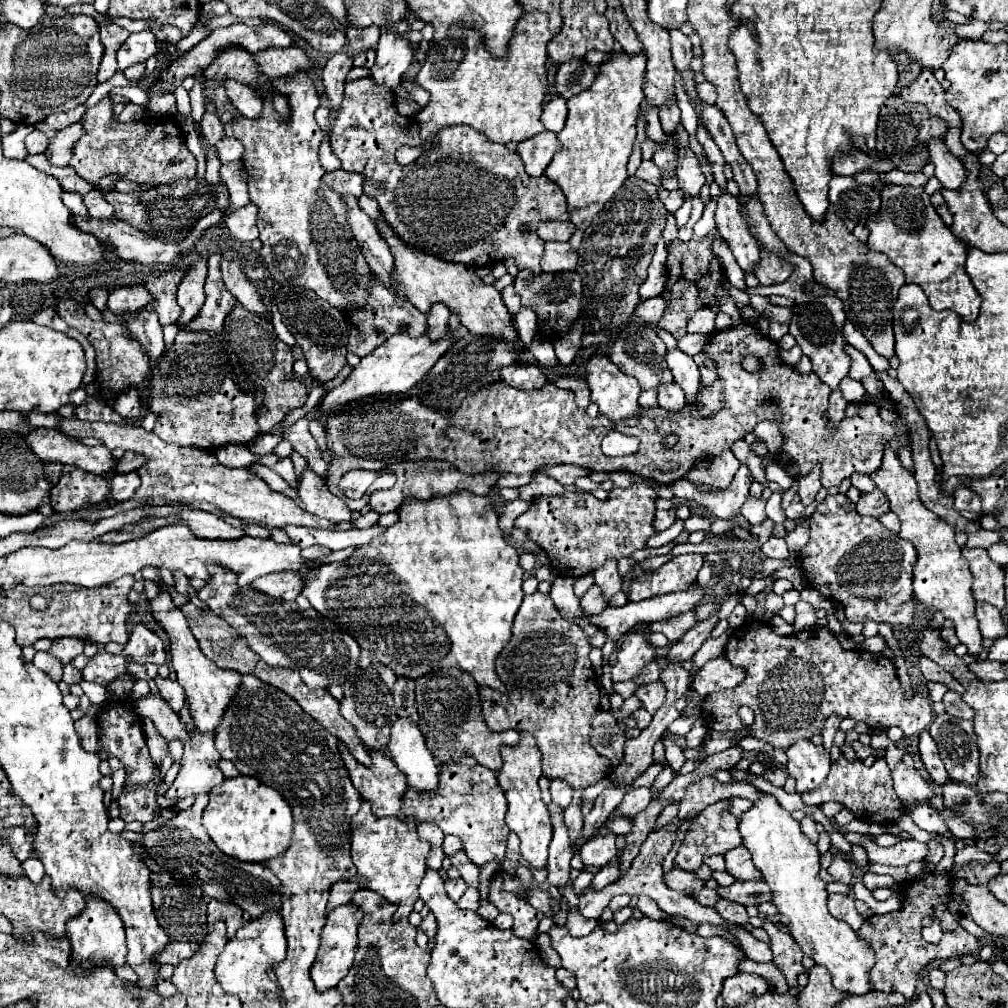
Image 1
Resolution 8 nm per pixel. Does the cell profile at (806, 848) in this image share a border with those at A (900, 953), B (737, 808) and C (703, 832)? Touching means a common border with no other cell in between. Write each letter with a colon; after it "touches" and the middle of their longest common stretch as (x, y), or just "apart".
A: touches (874, 959)
B: touches (746, 810)
C: touches (739, 832)

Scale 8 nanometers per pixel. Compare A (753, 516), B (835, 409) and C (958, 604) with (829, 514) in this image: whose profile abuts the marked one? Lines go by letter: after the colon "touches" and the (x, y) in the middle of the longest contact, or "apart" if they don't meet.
A: apart
B: apart
C: touches (913, 565)

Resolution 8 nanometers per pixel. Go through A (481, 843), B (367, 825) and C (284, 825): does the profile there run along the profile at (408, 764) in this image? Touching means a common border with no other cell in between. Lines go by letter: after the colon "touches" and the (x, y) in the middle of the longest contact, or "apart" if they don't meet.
A: touches (427, 790)
B: apart
C: apart

